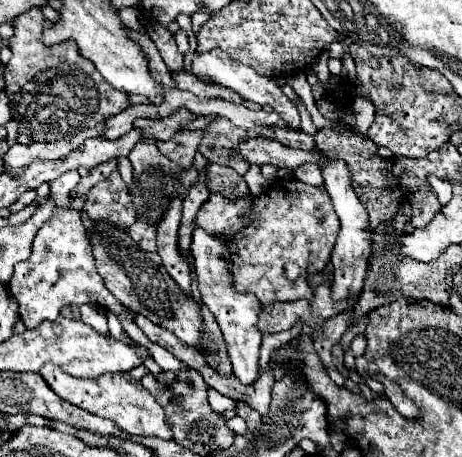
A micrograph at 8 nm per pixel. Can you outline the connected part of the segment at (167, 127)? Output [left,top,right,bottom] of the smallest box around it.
[134,107,196,141]

